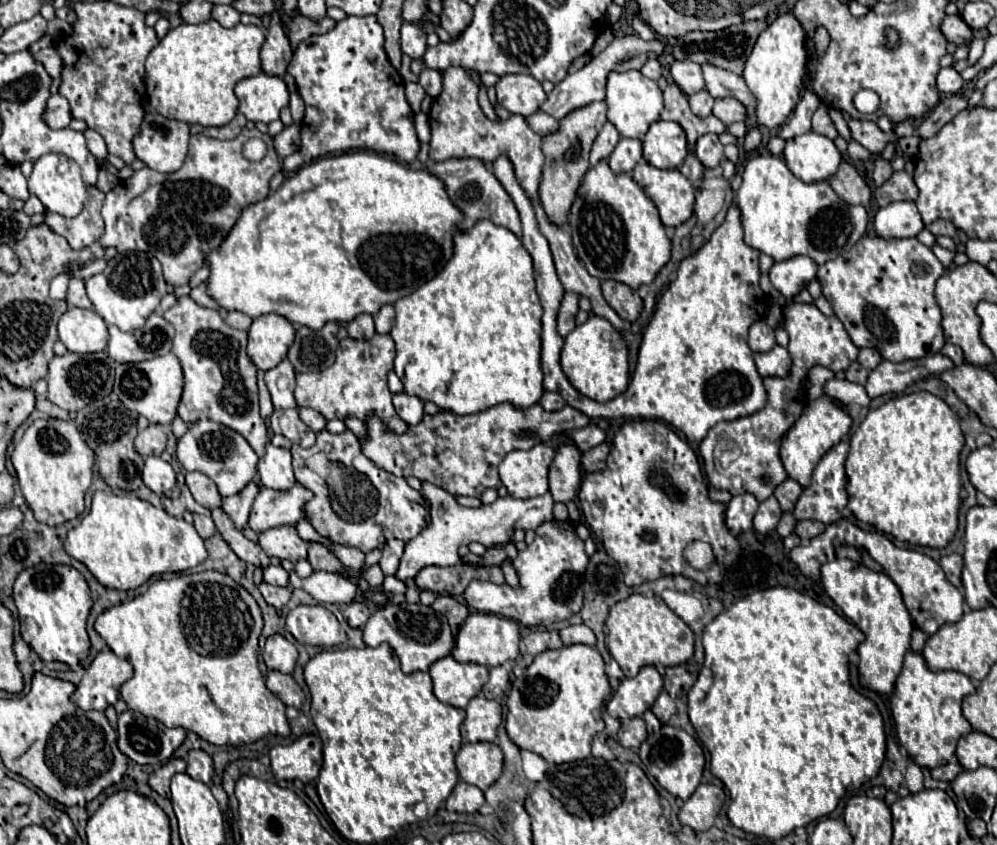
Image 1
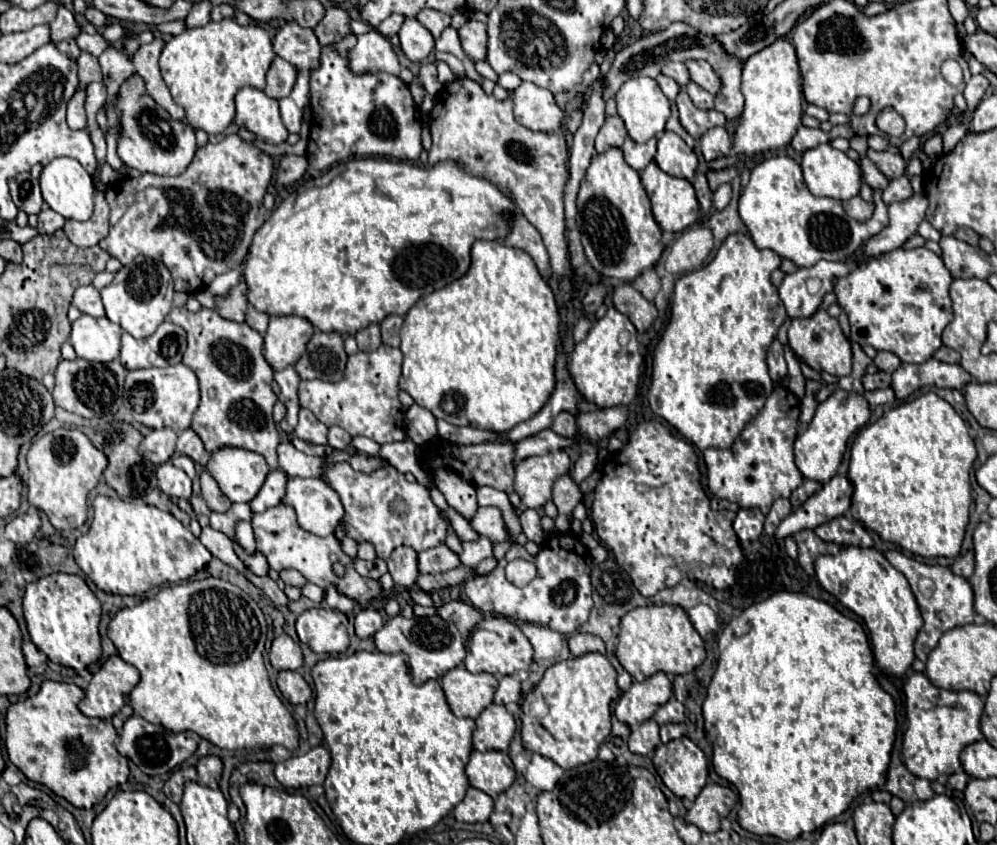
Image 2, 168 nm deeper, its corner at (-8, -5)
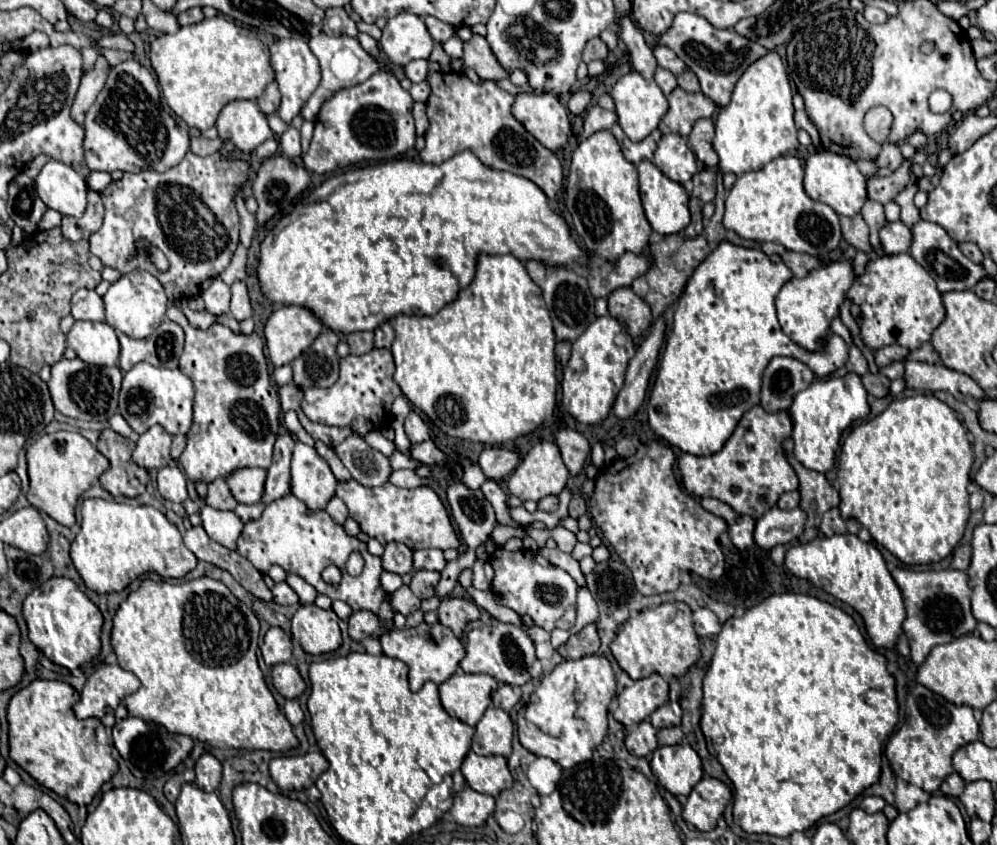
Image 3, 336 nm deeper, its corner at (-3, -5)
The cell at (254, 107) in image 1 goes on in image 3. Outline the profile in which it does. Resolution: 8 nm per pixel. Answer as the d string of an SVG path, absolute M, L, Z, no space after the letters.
M231 101L227 103L215 123L219 137L229 139L241 153L253 153L263 141L273 137L267 125L267 117L261 115L255 101Z

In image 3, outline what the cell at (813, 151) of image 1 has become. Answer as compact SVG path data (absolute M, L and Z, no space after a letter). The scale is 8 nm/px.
M821 151L821 153L815 153L807 159L807 163L805 163L805 191L811 199L829 205L837 215L845 215L845 217L855 217L857 213L861 213L863 203L867 201L865 177L857 169L857 165L849 157L843 157L843 155L831 153L831 151Z

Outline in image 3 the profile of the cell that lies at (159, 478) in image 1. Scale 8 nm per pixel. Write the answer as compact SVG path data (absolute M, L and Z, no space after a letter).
M167 465L161 467L157 473L157 489L159 493L173 503L183 503L187 499L187 489L185 489L185 475L179 467Z

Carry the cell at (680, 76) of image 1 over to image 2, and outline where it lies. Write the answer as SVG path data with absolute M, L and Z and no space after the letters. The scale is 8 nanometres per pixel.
M666 63L666 67L662 67L662 73L672 77L682 87L686 87L690 83L690 73L684 63Z

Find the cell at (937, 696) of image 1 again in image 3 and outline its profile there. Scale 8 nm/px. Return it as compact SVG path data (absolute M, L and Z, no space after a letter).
M923 685L911 689L907 697L907 711L903 727L891 735L885 747L885 755L891 763L895 777L917 785L919 789L933 793L939 789L943 779L953 773L951 757L953 753L973 739L979 739L979 723L973 709L967 705L953 705L941 695L929 691Z

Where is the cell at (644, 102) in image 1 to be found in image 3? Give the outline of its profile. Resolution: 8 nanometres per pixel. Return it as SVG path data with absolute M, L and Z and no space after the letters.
M629 71L627 75L623 75L613 91L611 91L613 99L615 99L615 107L617 107L617 117L619 117L619 125L625 131L625 135L631 141L641 141L645 139L651 131L657 129L659 121L663 119L663 115L667 113L667 99L663 95L663 91L657 87L657 83L653 79L645 79L641 73L637 71Z

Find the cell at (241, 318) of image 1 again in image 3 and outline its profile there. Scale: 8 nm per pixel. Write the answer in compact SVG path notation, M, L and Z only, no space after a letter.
M235 281L231 285L231 293L233 293L233 297L231 297L231 315L233 315L233 319L243 321L243 319L253 317L253 309L251 309L251 303L249 303L245 281Z

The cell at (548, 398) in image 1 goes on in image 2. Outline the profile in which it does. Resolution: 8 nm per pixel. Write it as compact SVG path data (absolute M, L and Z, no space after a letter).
M562 411L560 415L556 415L554 423L552 423L552 431L560 433L560 435L576 435L576 417L568 411Z

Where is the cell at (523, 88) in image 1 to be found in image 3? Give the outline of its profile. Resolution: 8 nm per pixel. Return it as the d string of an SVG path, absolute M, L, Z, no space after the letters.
M517 95L513 115L547 149L559 151L567 145L571 133L569 115L557 95Z

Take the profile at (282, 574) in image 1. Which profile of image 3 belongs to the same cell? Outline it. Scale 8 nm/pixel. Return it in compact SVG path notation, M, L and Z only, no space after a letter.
M277 583L273 587L273 601L279 605L297 605L299 597L287 583Z

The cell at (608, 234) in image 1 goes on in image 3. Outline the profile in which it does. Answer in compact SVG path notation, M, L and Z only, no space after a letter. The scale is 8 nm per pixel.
M597 131L575 149L567 177L567 209L583 245L607 261L627 251L639 255L649 245L651 227L639 199L637 169L623 157L611 131Z

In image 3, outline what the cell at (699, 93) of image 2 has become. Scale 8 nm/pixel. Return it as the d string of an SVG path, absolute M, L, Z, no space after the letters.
M689 69L685 73L681 73L681 75L677 75L677 85L681 89L685 89L685 91L699 91L701 89L699 83L697 83L697 77Z

